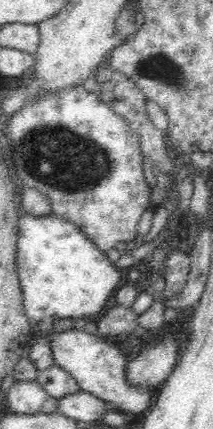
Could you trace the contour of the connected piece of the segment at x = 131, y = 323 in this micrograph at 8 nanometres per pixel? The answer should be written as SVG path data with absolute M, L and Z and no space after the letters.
M114 305L96 321L98 334L103 336L132 333L138 329L138 313L130 307Z

